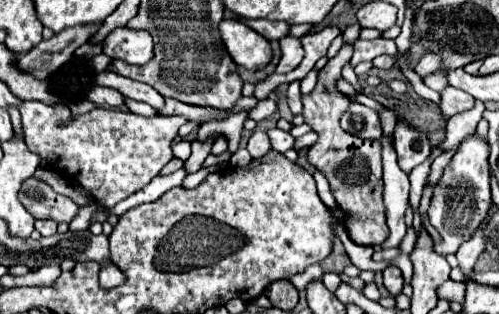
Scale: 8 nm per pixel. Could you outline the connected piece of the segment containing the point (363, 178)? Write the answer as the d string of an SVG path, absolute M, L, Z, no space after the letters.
M343 43L333 59L317 75L315 89L303 97L303 115L305 123L319 133L317 143L309 149L307 159L323 171L327 177L333 195L337 195L337 205L349 213L349 235L357 245L381 245L389 237L389 227L385 219L385 203L383 203L383 165L381 165L381 149L379 141L363 141L345 133L339 127L341 115L349 109L351 99L337 89L337 81L341 79L341 69L349 63L353 55L353 43Z

